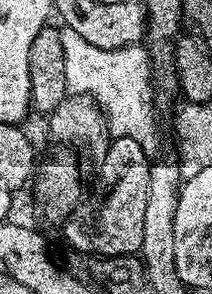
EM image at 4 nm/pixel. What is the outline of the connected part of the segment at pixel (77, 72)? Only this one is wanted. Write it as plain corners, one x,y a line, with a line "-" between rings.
64,27
62,37
62,54
66,57
66,85
71,94
88,94
96,99
96,104
104,112
108,128
113,136
134,137
145,151
155,152
156,147
156,107
152,104
152,63
148,60
148,51
140,43
131,43
129,47
118,49
98,49
90,45
86,37
74,33
74,29

